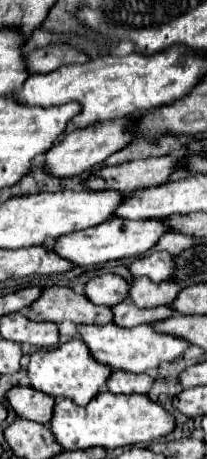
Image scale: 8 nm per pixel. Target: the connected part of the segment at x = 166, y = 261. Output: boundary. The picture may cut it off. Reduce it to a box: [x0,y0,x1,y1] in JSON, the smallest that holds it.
[130,251,174,281]

